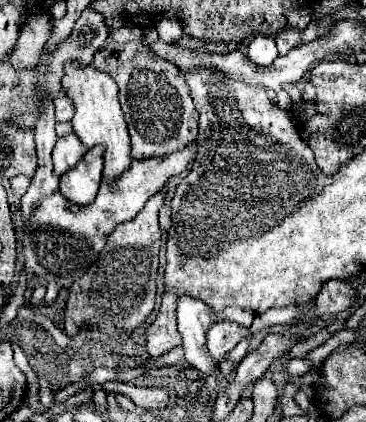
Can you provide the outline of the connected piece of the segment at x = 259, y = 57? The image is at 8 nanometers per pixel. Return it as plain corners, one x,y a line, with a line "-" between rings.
255,36
253,42
247,46
247,56
257,66
269,66
277,58
277,46
275,40
269,36

